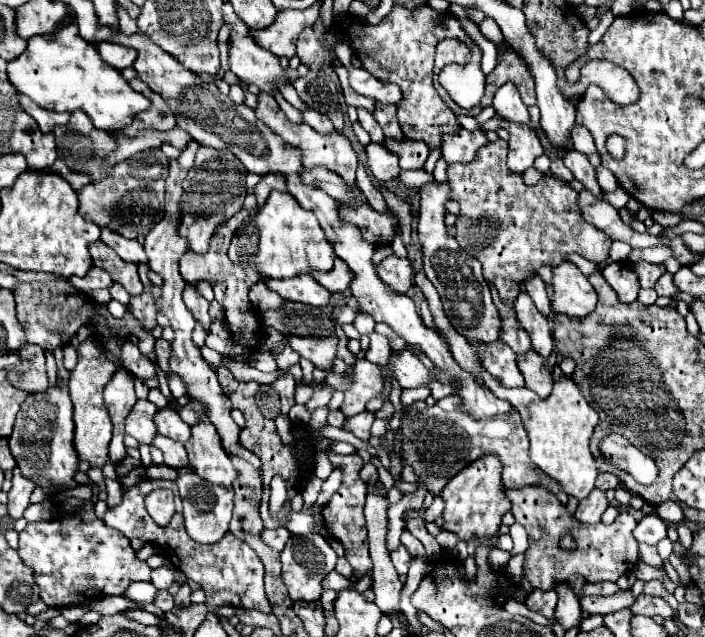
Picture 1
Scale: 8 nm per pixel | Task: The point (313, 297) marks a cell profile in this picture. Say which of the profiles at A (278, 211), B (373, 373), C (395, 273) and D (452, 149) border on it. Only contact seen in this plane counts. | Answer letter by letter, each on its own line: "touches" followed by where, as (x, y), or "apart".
A: touches (286, 277)
B: apart
C: apart
D: apart

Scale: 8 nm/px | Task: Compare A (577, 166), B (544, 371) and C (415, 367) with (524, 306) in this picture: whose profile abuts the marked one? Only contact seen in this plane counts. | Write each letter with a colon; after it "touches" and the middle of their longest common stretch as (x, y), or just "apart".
A: apart
B: touches (540, 353)
C: apart

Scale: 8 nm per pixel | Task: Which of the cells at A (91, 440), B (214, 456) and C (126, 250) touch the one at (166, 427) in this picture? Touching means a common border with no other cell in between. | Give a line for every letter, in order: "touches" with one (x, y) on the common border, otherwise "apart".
A: apart
B: touches (189, 436)
C: apart

